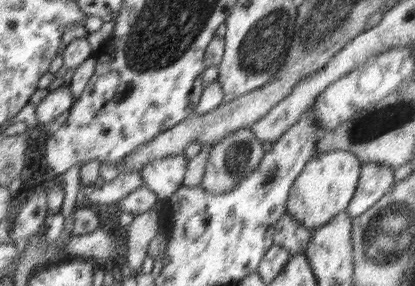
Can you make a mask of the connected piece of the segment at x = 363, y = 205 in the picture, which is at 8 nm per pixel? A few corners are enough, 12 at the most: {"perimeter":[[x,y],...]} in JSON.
{"perimeter":[[361,165],[348,217],[368,211],[395,184],[394,169]]}

